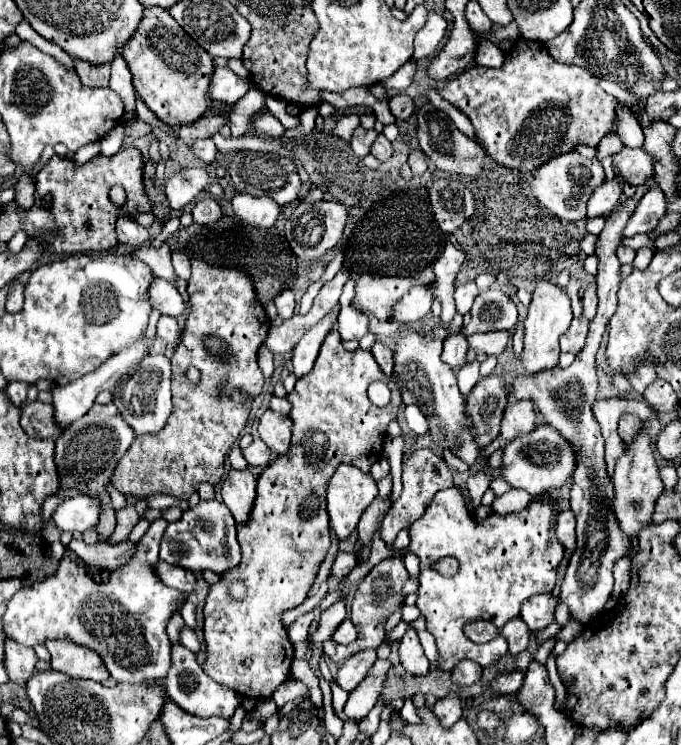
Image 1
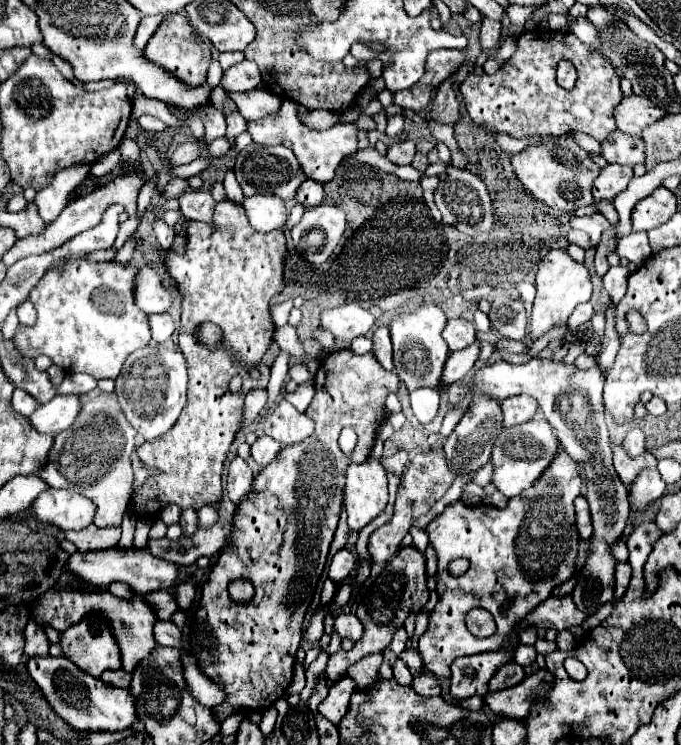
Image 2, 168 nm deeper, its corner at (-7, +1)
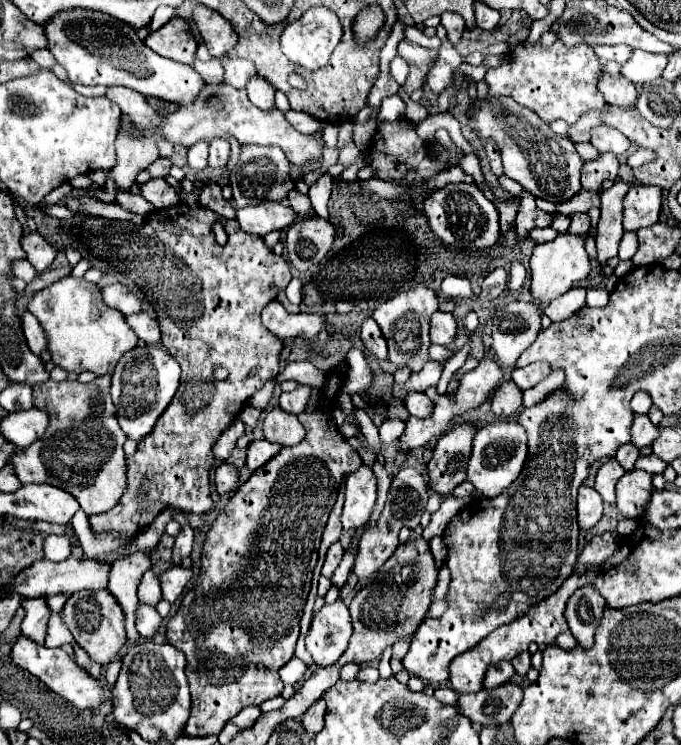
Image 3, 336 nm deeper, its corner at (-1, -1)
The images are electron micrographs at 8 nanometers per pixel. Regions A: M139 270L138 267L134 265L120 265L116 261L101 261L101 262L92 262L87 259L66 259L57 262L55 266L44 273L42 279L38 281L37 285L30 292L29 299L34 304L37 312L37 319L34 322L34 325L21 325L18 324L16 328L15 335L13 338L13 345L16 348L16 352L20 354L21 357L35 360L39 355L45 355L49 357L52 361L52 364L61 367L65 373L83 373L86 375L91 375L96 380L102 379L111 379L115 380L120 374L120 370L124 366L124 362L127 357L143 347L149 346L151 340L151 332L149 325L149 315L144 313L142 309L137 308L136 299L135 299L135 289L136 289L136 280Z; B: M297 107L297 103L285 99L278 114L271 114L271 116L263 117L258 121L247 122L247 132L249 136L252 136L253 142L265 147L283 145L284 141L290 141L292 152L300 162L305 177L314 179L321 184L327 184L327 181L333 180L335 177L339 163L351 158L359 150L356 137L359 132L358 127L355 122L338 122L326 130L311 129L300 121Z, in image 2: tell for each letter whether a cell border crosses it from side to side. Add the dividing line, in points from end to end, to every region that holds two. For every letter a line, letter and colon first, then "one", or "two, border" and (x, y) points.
A: one
B: one

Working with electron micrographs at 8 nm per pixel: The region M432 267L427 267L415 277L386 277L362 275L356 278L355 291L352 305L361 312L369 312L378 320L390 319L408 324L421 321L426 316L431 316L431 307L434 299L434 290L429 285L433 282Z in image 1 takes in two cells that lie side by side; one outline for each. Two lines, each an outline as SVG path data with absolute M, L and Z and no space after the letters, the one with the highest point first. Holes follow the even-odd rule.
M427 267L415 277L386 277L362 275L356 278L352 305L361 312L369 312L378 320L392 319L392 306L417 285L430 285L434 274Z
M417 285L392 306L392 320L408 324L431 316L434 290L428 285Z

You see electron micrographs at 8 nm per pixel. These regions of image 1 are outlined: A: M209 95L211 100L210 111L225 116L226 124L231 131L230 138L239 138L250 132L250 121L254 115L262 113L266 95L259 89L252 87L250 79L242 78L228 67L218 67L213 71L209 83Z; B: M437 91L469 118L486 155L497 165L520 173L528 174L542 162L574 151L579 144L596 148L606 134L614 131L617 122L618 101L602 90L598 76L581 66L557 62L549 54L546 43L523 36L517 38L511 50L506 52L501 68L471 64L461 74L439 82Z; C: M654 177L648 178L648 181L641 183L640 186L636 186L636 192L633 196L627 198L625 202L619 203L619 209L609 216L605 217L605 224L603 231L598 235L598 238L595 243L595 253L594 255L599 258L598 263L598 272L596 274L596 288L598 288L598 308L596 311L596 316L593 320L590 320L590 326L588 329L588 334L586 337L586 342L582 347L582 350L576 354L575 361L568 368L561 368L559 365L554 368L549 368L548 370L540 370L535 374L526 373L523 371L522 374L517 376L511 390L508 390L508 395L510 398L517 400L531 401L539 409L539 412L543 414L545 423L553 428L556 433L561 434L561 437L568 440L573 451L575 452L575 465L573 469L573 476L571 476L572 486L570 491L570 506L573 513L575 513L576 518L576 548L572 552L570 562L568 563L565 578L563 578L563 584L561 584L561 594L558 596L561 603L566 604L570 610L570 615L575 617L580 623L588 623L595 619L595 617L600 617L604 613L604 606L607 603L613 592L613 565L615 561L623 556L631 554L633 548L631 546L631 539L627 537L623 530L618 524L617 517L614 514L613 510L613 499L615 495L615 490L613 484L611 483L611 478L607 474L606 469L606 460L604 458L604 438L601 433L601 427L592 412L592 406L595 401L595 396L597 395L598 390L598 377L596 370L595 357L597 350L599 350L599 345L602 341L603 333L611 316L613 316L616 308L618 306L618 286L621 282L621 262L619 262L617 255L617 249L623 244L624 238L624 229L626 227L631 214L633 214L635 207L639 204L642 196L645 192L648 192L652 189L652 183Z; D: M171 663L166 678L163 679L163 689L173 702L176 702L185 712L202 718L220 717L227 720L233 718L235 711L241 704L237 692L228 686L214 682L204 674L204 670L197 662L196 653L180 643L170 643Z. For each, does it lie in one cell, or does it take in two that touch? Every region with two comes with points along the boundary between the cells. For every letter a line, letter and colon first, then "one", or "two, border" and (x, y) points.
A: two, border (252, 87), (233, 103), (226, 103), (216, 99), (212, 100)
B: one
C: one
D: one

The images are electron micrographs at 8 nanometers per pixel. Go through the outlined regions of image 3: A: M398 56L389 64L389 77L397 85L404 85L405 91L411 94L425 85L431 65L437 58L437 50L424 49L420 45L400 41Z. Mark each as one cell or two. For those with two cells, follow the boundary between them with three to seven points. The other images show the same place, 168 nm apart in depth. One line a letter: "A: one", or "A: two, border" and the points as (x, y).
A: two, border (398, 56), (408, 66), (403, 84)

